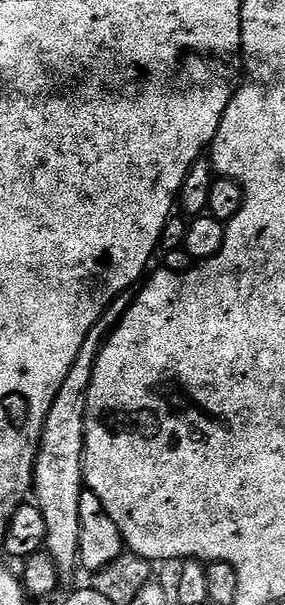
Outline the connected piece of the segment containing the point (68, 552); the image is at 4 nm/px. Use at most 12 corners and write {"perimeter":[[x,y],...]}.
{"perimeter":[[119,295],[87,332],[37,445],[31,494],[61,576],[79,566],[85,409]]}

